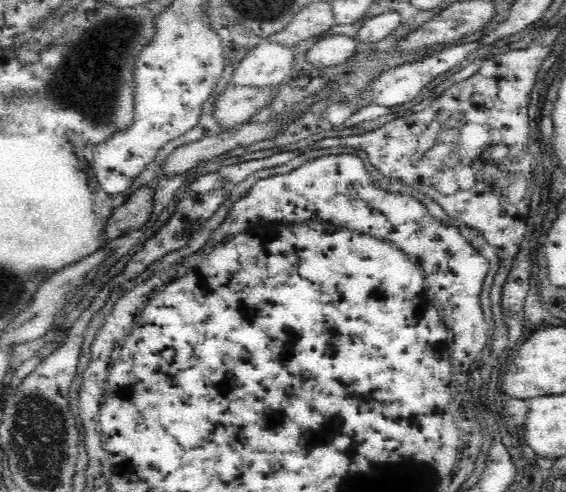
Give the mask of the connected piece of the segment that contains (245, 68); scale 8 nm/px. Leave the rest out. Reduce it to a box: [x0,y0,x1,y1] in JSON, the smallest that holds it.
[232,40,293,88]

